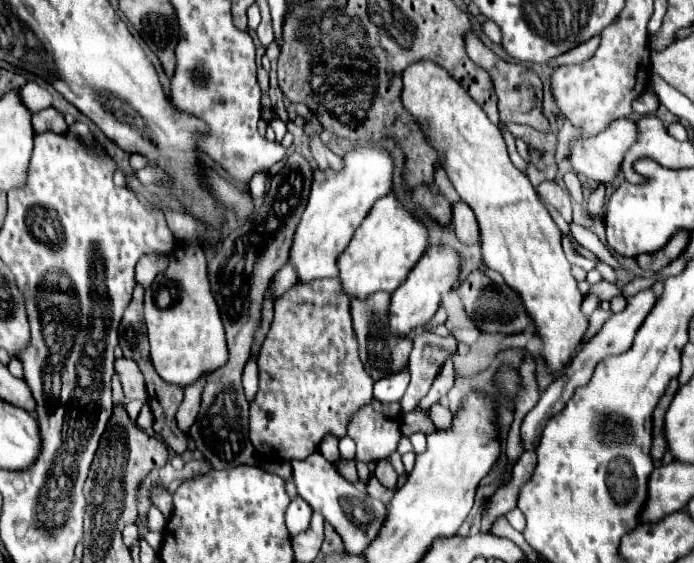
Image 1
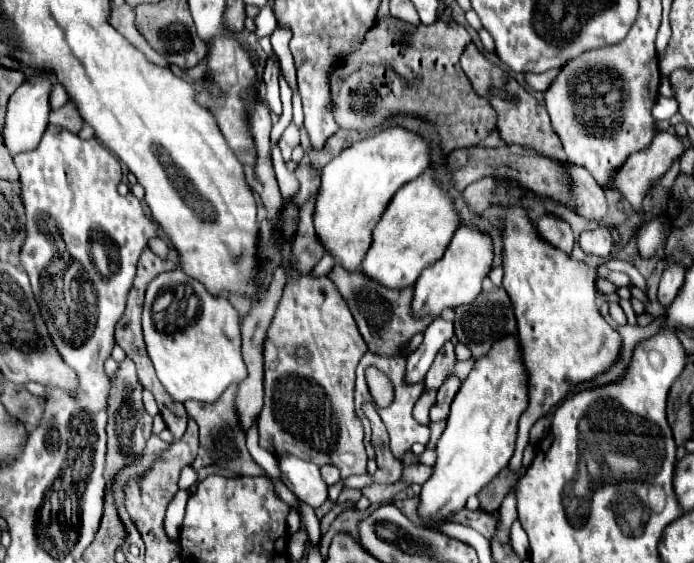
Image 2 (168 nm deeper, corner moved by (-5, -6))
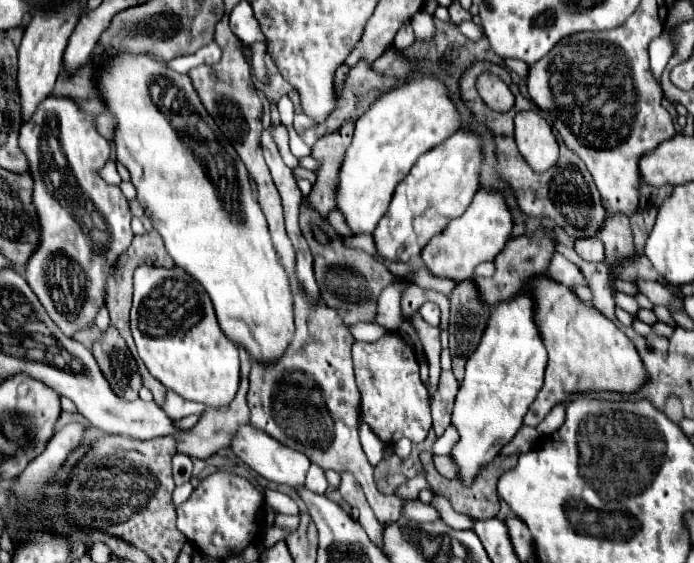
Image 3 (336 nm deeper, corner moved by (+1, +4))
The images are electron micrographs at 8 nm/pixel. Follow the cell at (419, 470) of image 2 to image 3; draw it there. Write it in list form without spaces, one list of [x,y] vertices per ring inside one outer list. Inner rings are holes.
[[[434,456],[434,468],[444,476],[444,478],[454,478],[458,480],[458,468],[454,468],[454,462],[450,456]]]

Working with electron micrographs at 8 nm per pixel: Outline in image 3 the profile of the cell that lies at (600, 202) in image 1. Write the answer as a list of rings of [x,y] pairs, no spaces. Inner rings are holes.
[[[598,238],[576,240],[574,250],[586,262],[604,262],[604,246],[602,246],[602,242]]]

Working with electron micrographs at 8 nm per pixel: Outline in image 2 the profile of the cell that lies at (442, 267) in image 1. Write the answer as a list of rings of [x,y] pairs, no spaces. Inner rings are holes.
[[[460,226],[452,236],[446,254],[438,262],[428,266],[416,280],[412,314],[416,314],[416,318],[438,318],[446,308],[456,308],[460,304],[472,302],[482,290],[482,278],[490,272],[492,260],[494,252],[488,236],[484,236],[476,228]]]

